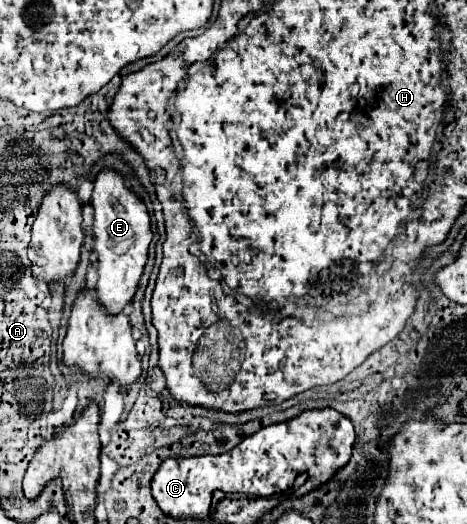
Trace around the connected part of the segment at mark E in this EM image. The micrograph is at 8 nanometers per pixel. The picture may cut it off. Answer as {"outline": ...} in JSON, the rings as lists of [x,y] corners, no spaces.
{"outline":[[[104,169],[94,181],[94,241],[98,253],[98,281],[96,281],[96,299],[104,307],[108,315],[124,313],[124,309],[132,303],[138,281],[142,277],[146,259],[148,259],[148,245],[152,241],[150,231],[150,217],[146,205],[124,187],[122,175],[112,169]]]}

